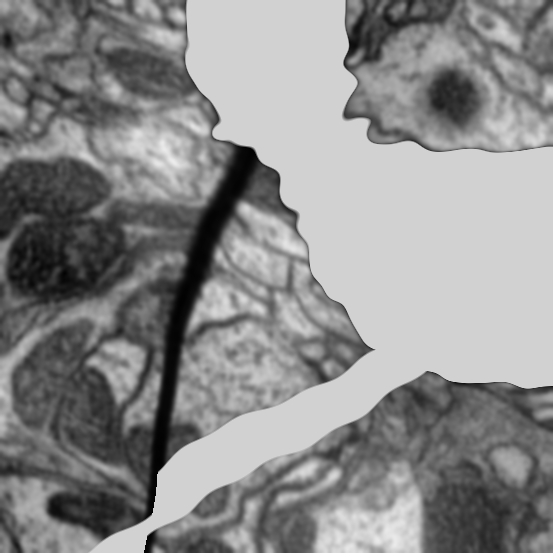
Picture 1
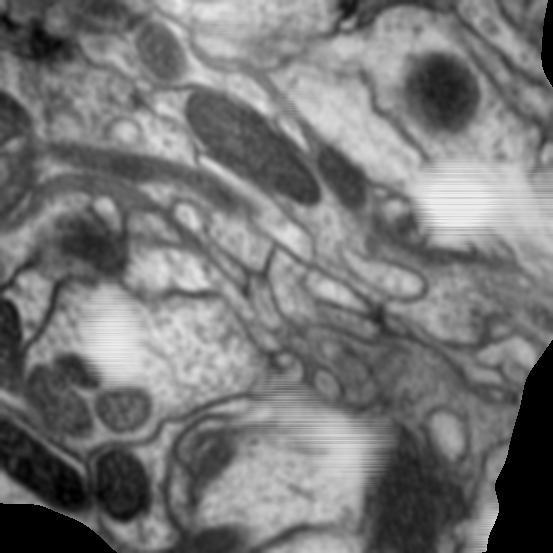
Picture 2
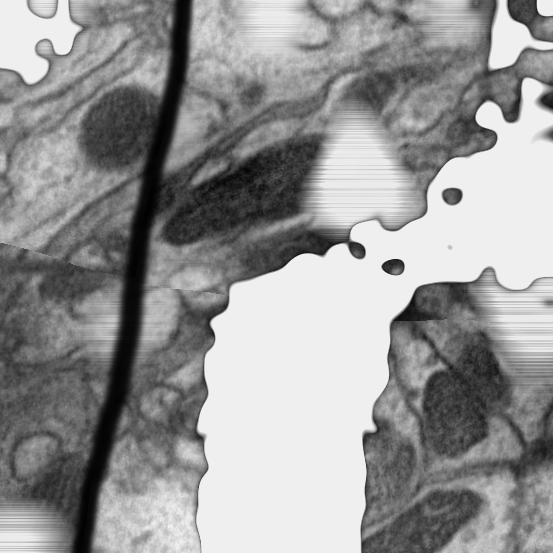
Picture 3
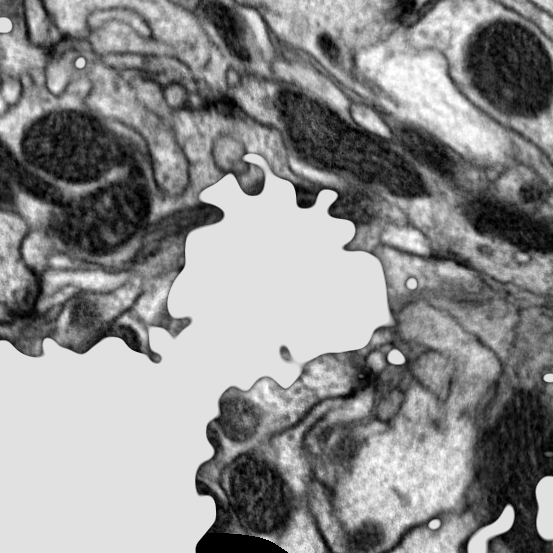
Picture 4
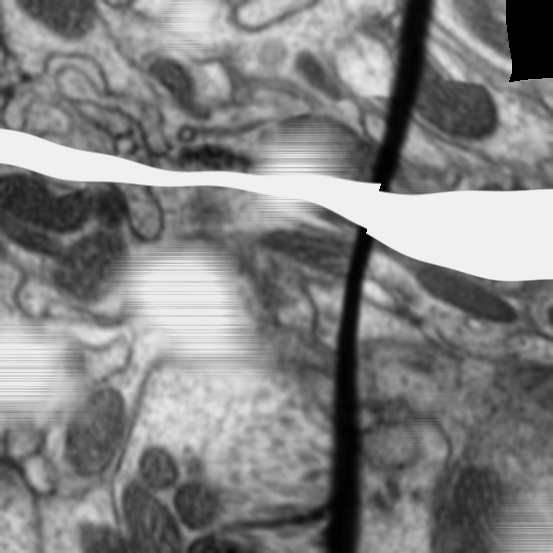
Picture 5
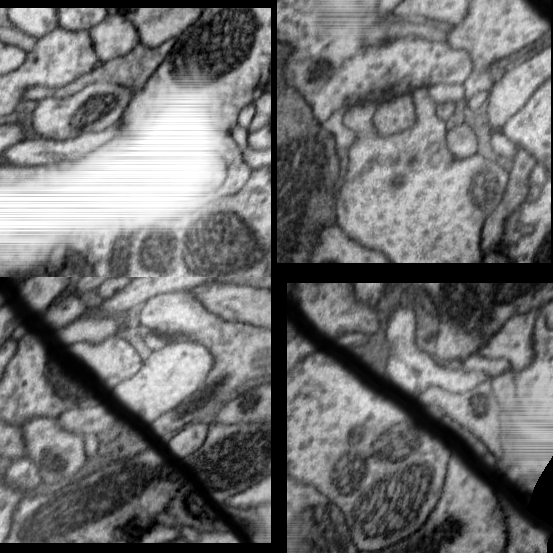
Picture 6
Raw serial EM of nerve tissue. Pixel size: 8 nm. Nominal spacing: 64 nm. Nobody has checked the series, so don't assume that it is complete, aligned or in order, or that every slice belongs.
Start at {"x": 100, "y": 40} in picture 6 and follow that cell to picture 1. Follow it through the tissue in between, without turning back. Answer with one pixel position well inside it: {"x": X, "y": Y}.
{"x": 146, "y": 9}

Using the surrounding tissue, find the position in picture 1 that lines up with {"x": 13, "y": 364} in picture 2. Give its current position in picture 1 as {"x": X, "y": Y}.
{"x": 107, "y": 431}

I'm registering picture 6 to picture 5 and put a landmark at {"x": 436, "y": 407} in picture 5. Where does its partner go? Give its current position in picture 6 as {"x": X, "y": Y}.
{"x": 367, "y": 82}

